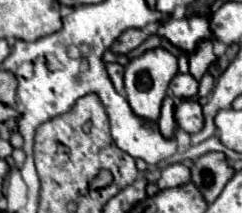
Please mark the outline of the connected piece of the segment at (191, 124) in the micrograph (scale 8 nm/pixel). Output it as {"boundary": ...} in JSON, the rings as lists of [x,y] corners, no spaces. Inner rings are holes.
{"boundary":[[[188,99],[188,101],[178,101],[176,103],[176,123],[180,129],[188,133],[198,133],[204,127],[202,119],[202,107],[198,101]]]}

